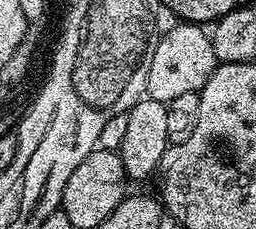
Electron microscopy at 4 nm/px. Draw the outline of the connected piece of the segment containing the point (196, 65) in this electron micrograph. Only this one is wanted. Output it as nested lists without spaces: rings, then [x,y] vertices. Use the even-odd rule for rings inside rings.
[[[178,23],[175,29],[170,29],[159,36],[156,51],[152,51],[152,63],[148,67],[145,96],[152,101],[171,103],[181,97],[201,93],[204,83],[218,68],[220,62],[209,32],[206,33],[201,24]]]

